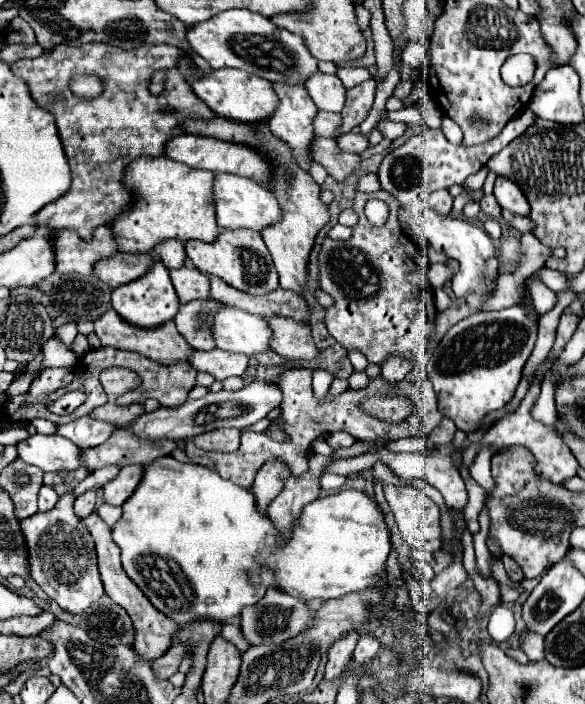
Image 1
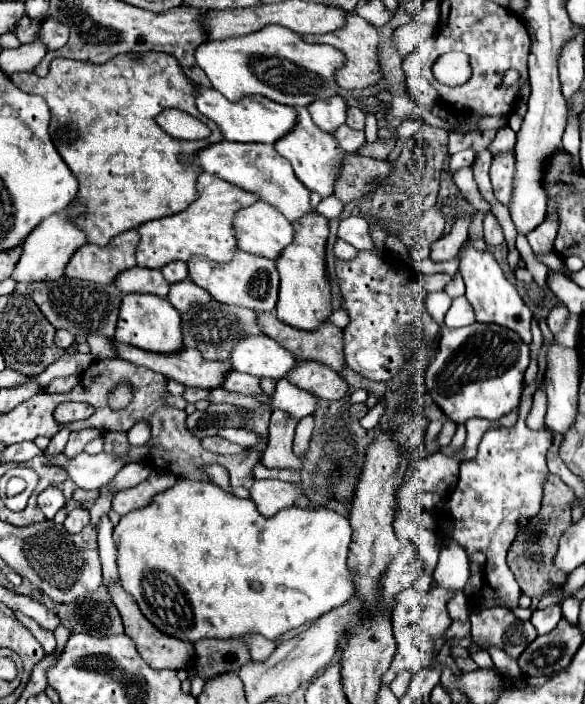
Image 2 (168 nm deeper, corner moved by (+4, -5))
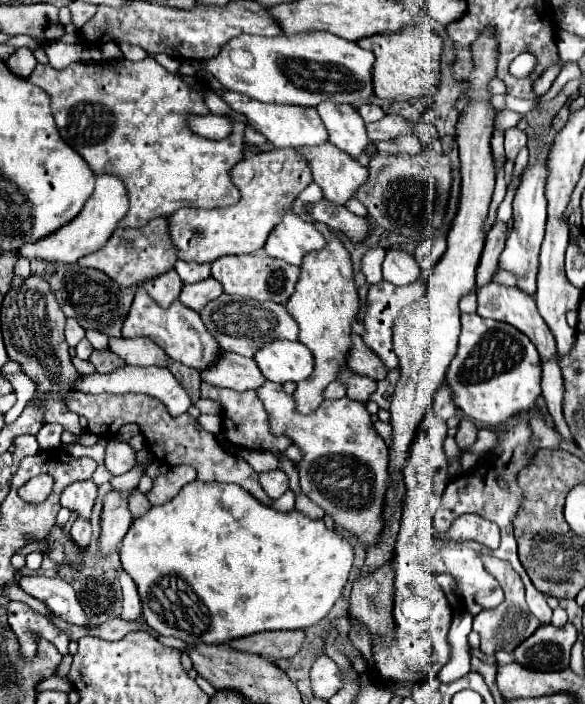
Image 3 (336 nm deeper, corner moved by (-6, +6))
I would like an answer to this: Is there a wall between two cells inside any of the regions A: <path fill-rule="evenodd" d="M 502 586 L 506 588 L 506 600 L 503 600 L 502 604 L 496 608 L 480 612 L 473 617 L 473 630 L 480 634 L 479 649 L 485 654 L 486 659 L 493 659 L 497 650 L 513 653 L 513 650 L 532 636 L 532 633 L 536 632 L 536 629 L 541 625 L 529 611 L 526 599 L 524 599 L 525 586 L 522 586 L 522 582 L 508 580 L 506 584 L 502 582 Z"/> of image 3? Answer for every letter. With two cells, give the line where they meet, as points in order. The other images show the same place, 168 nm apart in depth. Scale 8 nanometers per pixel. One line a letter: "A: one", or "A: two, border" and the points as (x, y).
A: one

